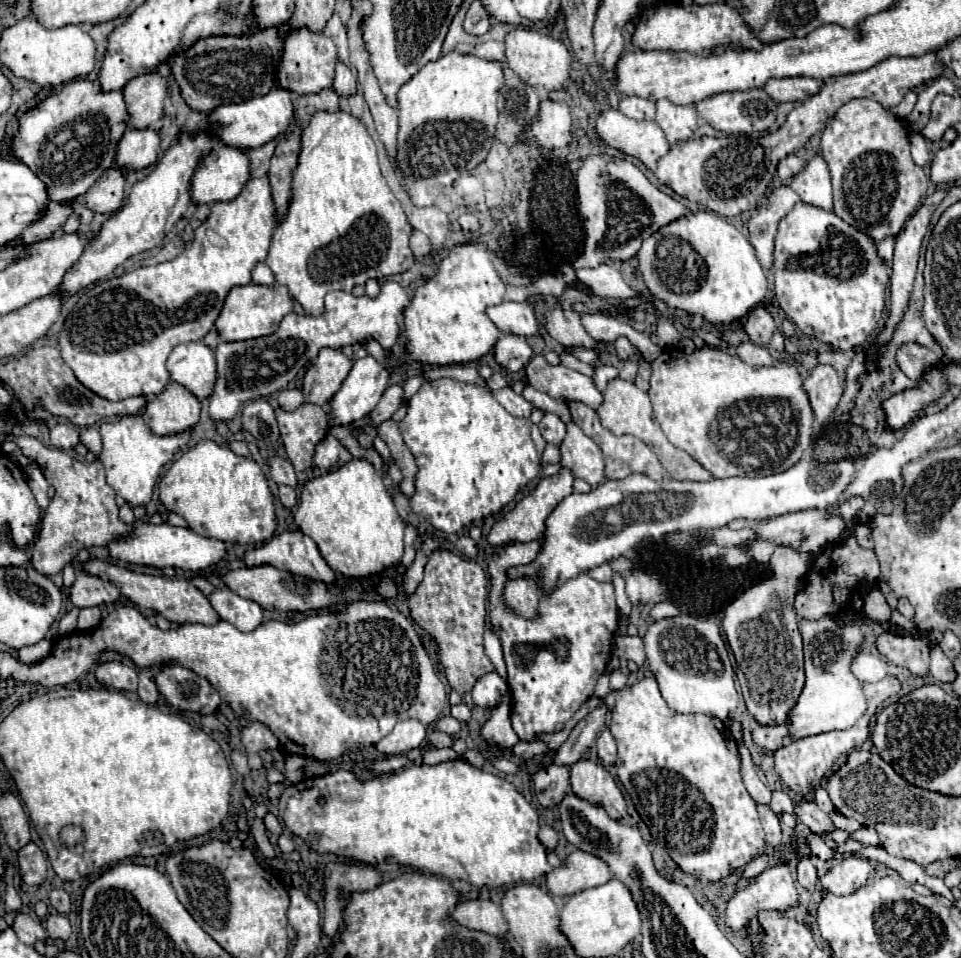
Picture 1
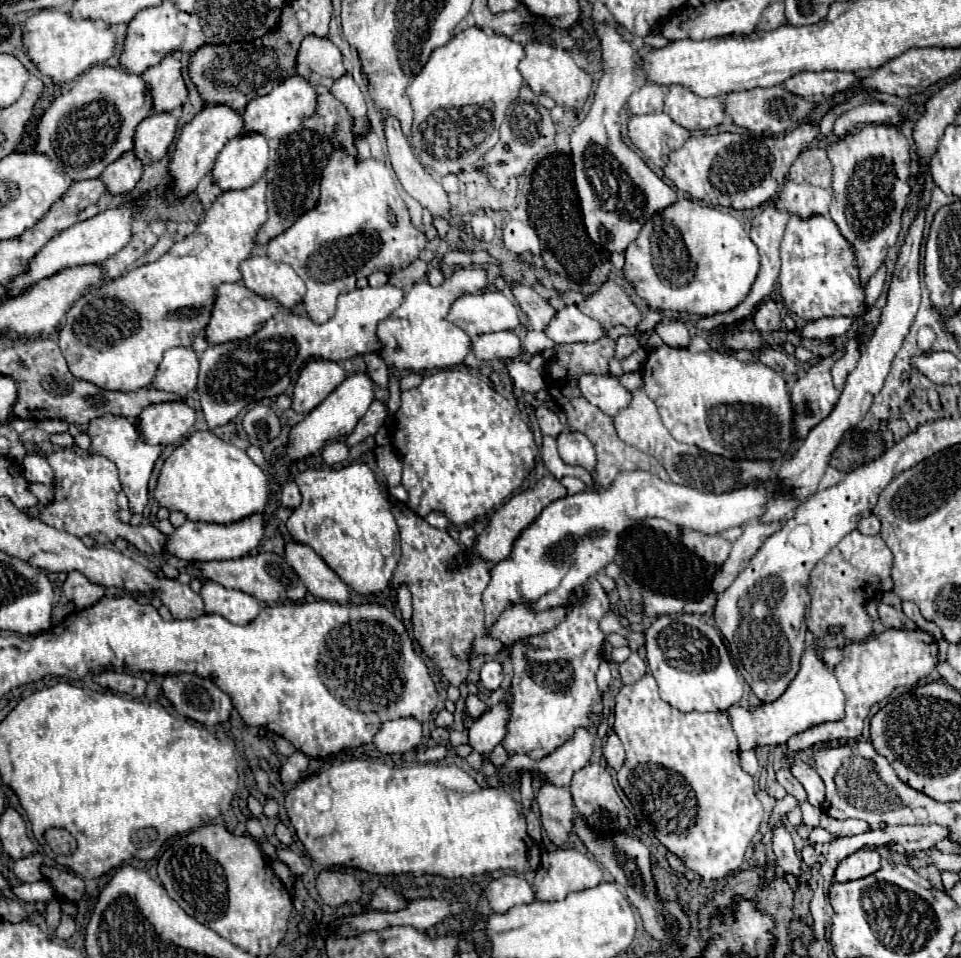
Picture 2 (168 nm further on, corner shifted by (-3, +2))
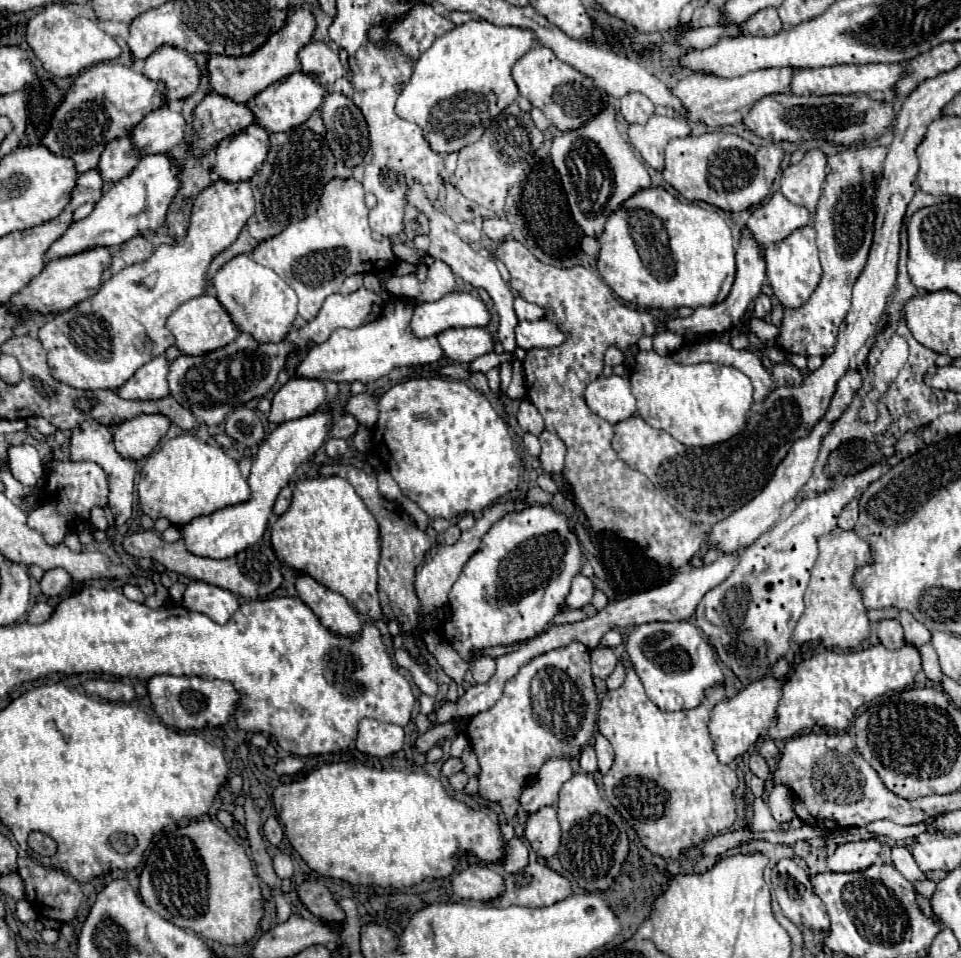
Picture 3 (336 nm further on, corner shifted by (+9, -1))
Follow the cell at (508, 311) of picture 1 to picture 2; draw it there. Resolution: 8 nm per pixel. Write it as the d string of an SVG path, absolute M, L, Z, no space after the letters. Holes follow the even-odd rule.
M463 293L449 309L447 321L461 327L467 335L481 335L493 331L511 331L519 325L519 309L501 293Z

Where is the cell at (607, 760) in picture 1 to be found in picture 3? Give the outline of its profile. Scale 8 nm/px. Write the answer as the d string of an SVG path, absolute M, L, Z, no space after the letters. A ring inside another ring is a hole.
M601 734L595 738L595 752L597 752L597 760L599 760L599 772L607 774L613 764L613 748L611 748L609 740Z

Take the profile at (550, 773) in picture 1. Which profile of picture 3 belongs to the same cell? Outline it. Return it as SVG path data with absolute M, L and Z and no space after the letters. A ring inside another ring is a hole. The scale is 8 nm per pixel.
M543 806L541 810L529 814L525 824L525 838L529 840L535 854L551 858L559 850L561 828L557 820L555 806Z

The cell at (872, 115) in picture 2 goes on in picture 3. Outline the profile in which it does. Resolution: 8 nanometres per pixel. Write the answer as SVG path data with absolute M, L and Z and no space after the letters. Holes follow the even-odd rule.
M819 148L809 150L799 164L789 164L783 168L781 192L789 202L801 204L813 214L823 190L823 180L827 174L825 168L827 156Z

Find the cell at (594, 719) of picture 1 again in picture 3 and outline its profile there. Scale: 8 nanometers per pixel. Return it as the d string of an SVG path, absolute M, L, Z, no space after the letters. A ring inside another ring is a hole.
M549 758L545 760L545 764L541 766L537 780L533 786L525 788L521 794L521 806L525 808L525 812L535 812L543 806L555 804L557 802L557 794L561 790L561 786L573 776L573 768L571 768L571 760L567 758Z

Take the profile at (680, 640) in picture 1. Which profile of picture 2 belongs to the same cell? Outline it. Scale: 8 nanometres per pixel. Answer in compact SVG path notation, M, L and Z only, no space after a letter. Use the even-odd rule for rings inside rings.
M663 615L645 631L649 669L659 685L661 699L679 711L725 711L737 705L743 683L723 645L721 633L697 615Z

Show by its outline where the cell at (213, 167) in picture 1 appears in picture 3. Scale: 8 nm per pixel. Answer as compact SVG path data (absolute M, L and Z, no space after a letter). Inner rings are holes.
M251 124L241 134L229 136L217 144L213 172L225 182L245 182L255 176L267 158L269 134Z

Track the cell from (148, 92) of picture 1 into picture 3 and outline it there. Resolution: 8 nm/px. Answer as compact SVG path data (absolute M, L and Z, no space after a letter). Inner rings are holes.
M161 46L155 50L143 64L143 74L153 80L165 84L165 102L185 100L199 86L199 66L195 60L177 48Z

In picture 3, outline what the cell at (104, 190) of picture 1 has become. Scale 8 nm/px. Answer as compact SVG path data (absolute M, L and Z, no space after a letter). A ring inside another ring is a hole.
M123 136L115 142L109 142L99 160L99 174L105 182L119 182L121 178L129 176L131 170L137 166L139 154L131 146L129 136Z

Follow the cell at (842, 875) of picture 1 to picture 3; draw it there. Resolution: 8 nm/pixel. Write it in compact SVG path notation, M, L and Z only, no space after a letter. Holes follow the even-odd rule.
M877 840L847 842L837 846L835 854L827 860L829 872L859 872L867 870L879 860L881 844Z

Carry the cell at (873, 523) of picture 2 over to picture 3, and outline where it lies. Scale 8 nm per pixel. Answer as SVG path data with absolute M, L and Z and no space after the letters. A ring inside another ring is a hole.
M853 500L849 506L845 506L845 510L839 514L839 528L843 530L853 530L855 522L859 518L859 508L857 508L857 500Z

